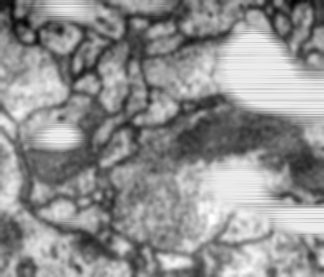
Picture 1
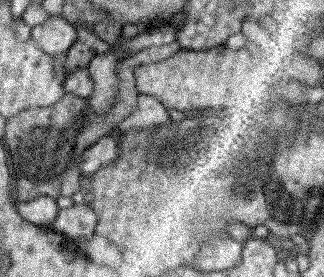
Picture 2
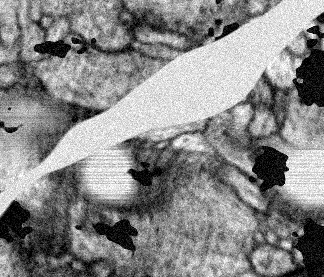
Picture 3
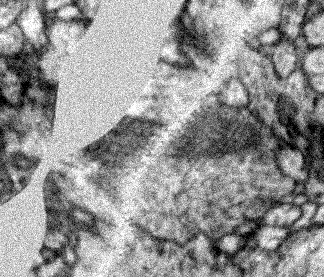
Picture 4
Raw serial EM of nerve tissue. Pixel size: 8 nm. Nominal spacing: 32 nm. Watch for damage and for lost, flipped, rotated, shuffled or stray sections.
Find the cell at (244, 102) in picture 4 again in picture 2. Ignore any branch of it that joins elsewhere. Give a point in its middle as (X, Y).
(150, 112)

